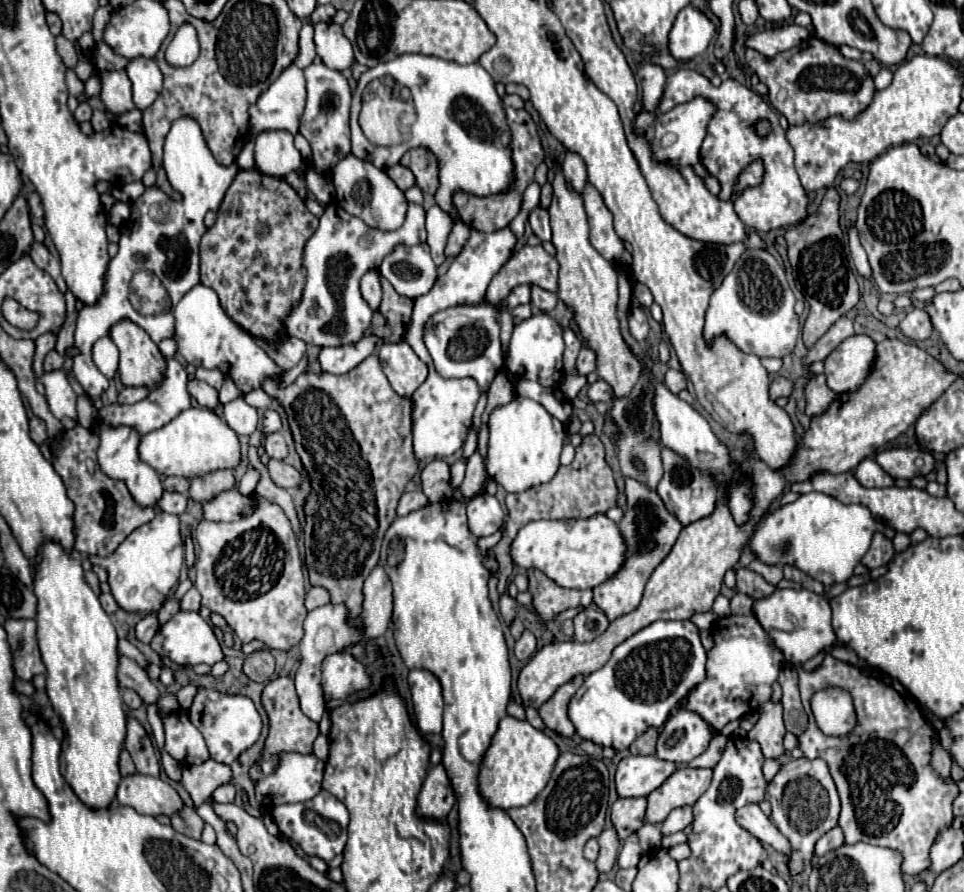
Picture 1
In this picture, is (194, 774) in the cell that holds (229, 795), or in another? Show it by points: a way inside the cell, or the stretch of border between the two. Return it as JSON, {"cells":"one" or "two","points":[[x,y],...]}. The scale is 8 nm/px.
{"cells":"two","points":[[210,801],[211,795],[213,794],[213,791],[217,789],[217,787],[220,787],[225,783],[231,782]]}

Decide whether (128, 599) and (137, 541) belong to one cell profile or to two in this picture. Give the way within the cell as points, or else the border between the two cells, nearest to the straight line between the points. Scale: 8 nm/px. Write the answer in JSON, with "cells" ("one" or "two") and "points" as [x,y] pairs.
{"cells":"one","points":[[138,594]]}

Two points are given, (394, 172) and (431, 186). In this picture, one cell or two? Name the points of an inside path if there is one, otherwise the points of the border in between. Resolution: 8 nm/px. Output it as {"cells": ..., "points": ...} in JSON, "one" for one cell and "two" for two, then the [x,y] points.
{"cells":"two","points":[[399,164],[411,170],[411,173],[413,173],[414,175],[416,184]]}

